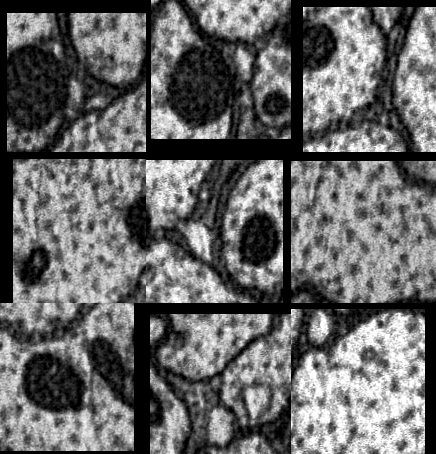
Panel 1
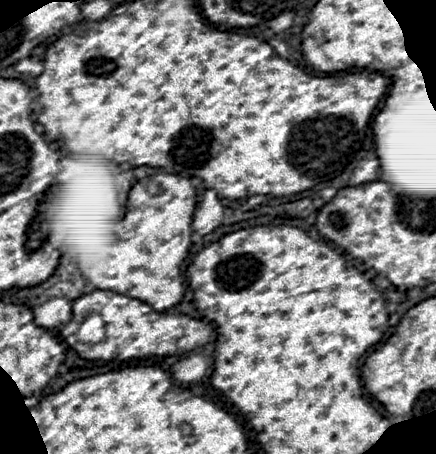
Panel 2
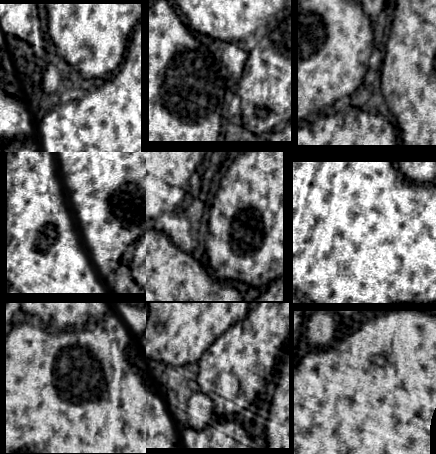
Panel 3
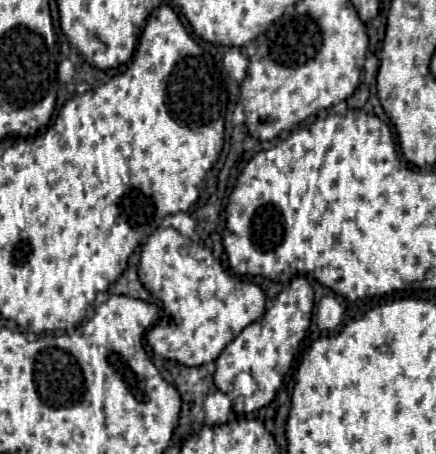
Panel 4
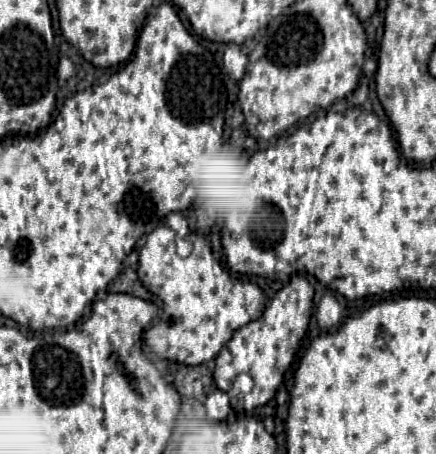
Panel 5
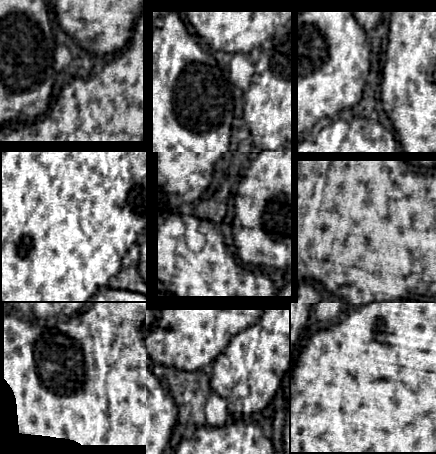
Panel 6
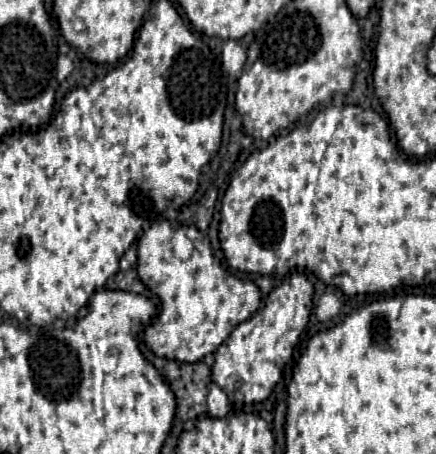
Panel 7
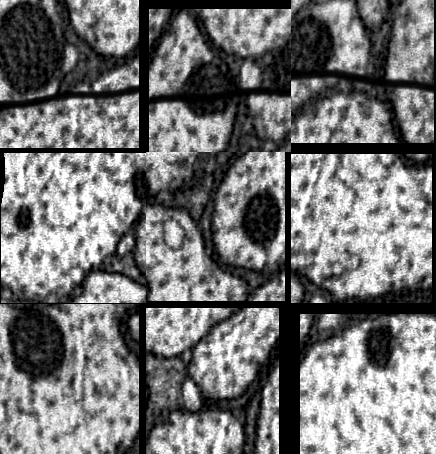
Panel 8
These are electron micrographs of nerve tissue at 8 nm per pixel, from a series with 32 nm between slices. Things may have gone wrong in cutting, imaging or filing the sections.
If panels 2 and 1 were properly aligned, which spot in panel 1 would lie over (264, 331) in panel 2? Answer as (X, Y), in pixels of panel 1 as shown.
(332, 244)

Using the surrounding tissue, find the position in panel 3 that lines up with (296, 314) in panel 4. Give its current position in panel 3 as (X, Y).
(279, 313)

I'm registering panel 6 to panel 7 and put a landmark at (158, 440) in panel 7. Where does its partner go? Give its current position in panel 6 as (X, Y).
(156, 447)

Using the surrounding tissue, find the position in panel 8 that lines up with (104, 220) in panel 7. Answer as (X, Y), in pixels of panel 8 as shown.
(106, 200)

